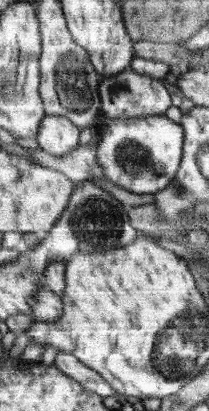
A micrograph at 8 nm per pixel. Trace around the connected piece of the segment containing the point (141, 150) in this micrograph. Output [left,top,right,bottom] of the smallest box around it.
[96,115,187,195]

